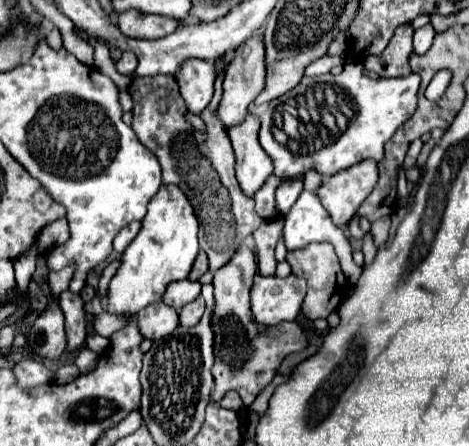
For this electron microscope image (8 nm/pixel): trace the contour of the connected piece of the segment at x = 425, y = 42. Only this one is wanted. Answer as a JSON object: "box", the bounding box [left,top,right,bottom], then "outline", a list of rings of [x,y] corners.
{"box":[414,25,436,55],"outline":[[[430,25],[418,29],[418,31],[414,33],[414,53],[416,53],[416,55],[424,55],[424,53],[430,49],[430,45],[432,45],[434,35],[436,35],[436,33],[434,33],[434,29],[432,29]]]}

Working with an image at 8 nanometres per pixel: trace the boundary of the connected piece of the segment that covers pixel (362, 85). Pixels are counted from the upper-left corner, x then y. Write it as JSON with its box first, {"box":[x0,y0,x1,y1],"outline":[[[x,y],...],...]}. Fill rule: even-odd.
{"box":[260,63,420,181],"outline":[[[346,63],[344,71],[340,75],[322,75],[316,77],[314,83],[328,83],[332,85],[332,91],[336,93],[336,101],[330,101],[330,137],[326,145],[316,151],[314,155],[294,155],[286,145],[280,145],[272,137],[272,113],[276,103],[268,107],[260,115],[260,145],[262,149],[274,159],[274,175],[280,177],[282,181],[286,179],[296,179],[304,175],[308,169],[318,171],[320,175],[336,175],[342,169],[348,169],[364,159],[374,159],[380,161],[384,157],[384,143],[394,135],[398,127],[402,127],[412,113],[416,111],[418,103],[418,87],[420,87],[420,77],[416,73],[408,77],[398,77],[398,79],[370,79],[364,73],[362,63]]]}

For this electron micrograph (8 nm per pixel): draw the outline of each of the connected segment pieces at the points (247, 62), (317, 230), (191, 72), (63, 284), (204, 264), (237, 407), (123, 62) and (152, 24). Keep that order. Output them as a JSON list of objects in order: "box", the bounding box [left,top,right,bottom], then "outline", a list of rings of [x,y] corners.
[{"box":[218,39,264,129],"outline":[[[252,39],[246,41],[240,47],[240,53],[236,53],[236,61],[232,61],[232,65],[228,67],[228,73],[224,75],[224,95],[218,107],[218,119],[220,123],[230,129],[234,125],[240,125],[246,115],[250,113],[250,103],[260,95],[260,91],[264,89],[264,45],[260,39]]]},{"box":[284,191,362,283],"outline":[[[302,191],[300,197],[298,197],[298,201],[292,205],[290,213],[288,213],[284,219],[286,219],[286,225],[284,225],[284,245],[286,245],[288,251],[302,249],[302,247],[306,247],[306,245],[310,245],[310,243],[328,241],[328,243],[334,245],[336,255],[338,255],[338,259],[340,259],[340,263],[342,263],[342,271],[346,273],[346,277],[348,277],[352,283],[358,281],[358,277],[360,277],[360,273],[362,273],[362,267],[358,267],[358,265],[352,261],[352,249],[350,249],[350,243],[348,243],[344,231],[332,223],[332,219],[328,217],[328,211],[320,205],[320,201],[318,201],[318,197],[316,197],[314,193]]]},{"box":[176,59,214,115],"outline":[[[184,59],[184,63],[180,65],[178,73],[176,73],[176,81],[180,85],[180,93],[188,105],[188,109],[198,115],[208,101],[212,99],[214,93],[214,69],[210,61],[204,59]]]},{"box":[48,265,74,297],"outline":[[[74,265],[72,267],[64,267],[60,271],[52,271],[48,275],[48,281],[50,281],[50,289],[54,293],[54,297],[58,297],[58,293],[69,288],[70,279],[74,275]]]},{"box":[190,251,208,281],"outline":[[[200,251],[198,253],[198,257],[196,257],[196,261],[194,261],[194,267],[192,267],[192,271],[190,271],[190,279],[192,281],[198,281],[204,273],[208,271],[208,257],[206,257],[206,253],[204,251]]]},{"box":[220,391,244,412],"outline":[[[229,391],[220,402],[221,407],[232,409],[236,412],[243,410],[244,404],[235,391]]]},{"box":[116,51,138,75],"outline":[[[124,51],[122,57],[116,61],[116,69],[118,69],[118,73],[122,73],[122,75],[130,75],[130,73],[136,69],[136,63],[138,63],[136,55],[134,55],[132,51]]]},{"box":[118,9,178,39],"outline":[[[130,9],[130,11],[124,11],[120,15],[118,27],[126,37],[162,39],[162,37],[170,35],[178,27],[178,21],[172,19],[172,17],[148,15],[148,13],[140,13],[136,9]]]}]

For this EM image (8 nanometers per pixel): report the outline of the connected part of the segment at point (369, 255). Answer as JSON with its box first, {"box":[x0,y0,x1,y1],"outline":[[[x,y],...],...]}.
{"box":[362,235,376,267],"outline":[[[366,235],[362,241],[362,253],[364,253],[364,267],[366,267],[376,257],[376,247],[374,247],[370,235]]]}

